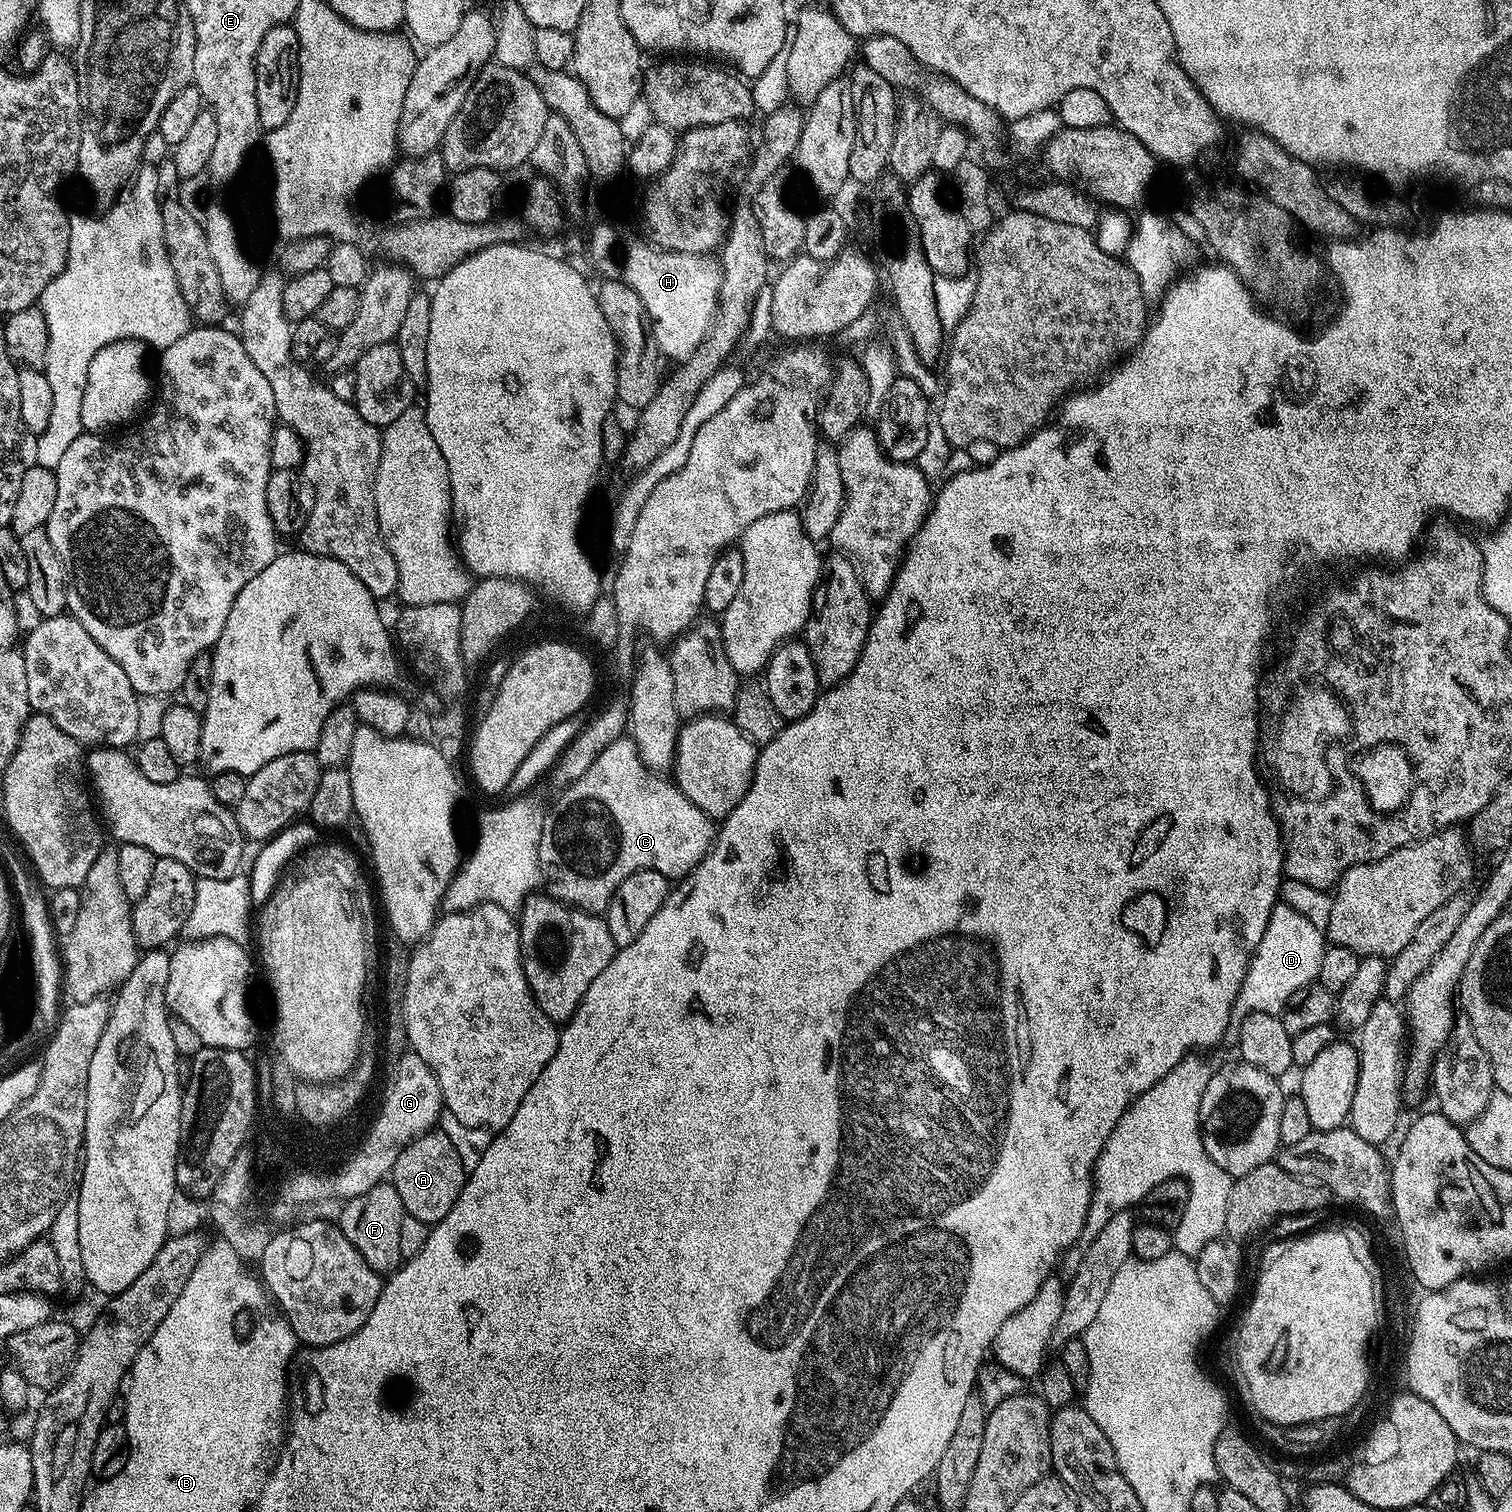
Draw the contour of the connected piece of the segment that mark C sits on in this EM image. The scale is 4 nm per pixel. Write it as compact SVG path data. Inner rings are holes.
M609 739L586 774L556 796L556 805L544 817L540 875L547 895L573 908L581 908L583 912L604 914L614 890L638 870L658 870L658 874L669 878L683 878L694 871L711 850L718 828L712 817L698 810L671 779L664 779L668 778L651 772L646 762L642 762L632 739Z

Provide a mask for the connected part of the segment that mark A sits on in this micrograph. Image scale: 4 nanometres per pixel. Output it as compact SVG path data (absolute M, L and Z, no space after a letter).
M441 1130L422 1133L409 1142L402 1154L398 1155L390 1173L390 1182L398 1190L398 1198L402 1198L405 1213L429 1226L450 1214L454 1202L458 1202L458 1194L462 1194L465 1179L463 1160L458 1156L450 1138Z

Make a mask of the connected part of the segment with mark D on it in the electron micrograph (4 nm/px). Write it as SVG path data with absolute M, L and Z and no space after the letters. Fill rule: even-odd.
M1278 902L1270 914L1270 922L1266 922L1266 934L1262 934L1262 942L1248 963L1242 990L1238 990L1238 998L1232 1007L1228 1032L1236 1034L1243 1020L1255 1012L1280 1016L1296 991L1319 981L1325 947L1326 936L1322 929L1293 906Z

